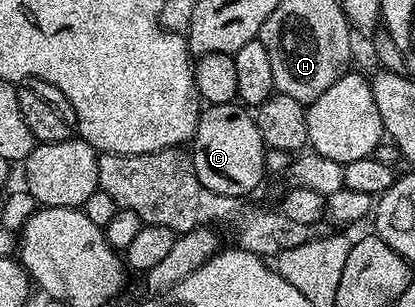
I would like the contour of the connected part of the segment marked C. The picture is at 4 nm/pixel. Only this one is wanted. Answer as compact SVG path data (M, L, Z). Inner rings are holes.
M241 103L209 105L198 117L192 147L200 182L216 194L246 198L261 186L262 179L267 179L266 143L262 141L255 113Z

